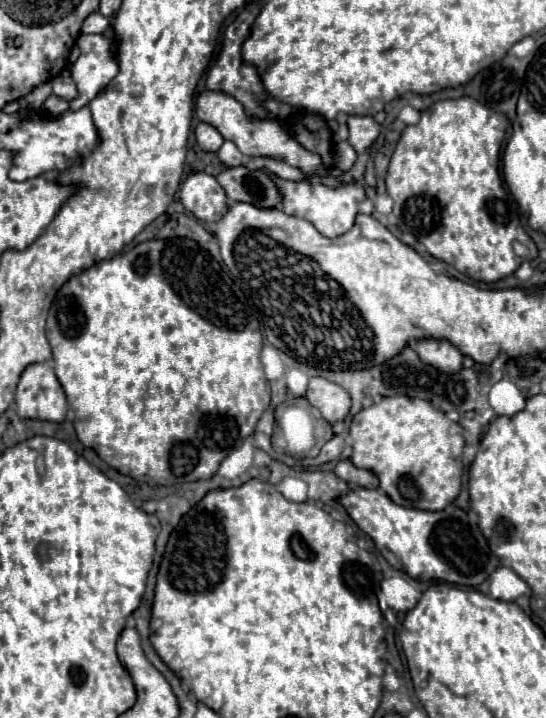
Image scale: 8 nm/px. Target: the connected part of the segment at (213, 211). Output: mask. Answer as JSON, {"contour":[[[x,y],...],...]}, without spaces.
{"contour":[[[194,172],[180,188],[180,200],[198,220],[216,222],[228,208],[228,198],[216,178],[206,172]]]}

